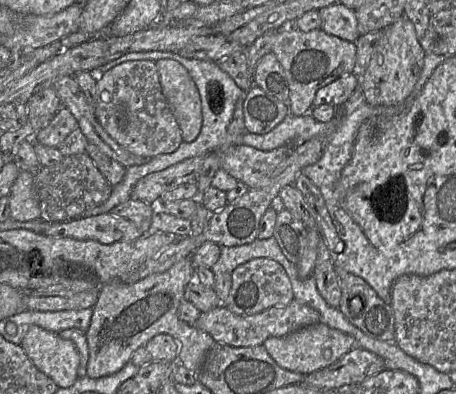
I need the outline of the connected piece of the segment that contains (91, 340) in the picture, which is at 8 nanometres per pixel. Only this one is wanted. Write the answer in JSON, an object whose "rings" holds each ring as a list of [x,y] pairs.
{"rings":[[[186,257],[162,273],[132,284],[108,283],[101,287],[86,338],[89,347],[87,375],[101,378],[114,374],[130,362],[132,354],[158,334],[168,334],[179,344],[177,363],[198,372],[205,355],[215,343],[212,336],[182,321],[178,307],[187,285],[194,280],[192,258]]]}

